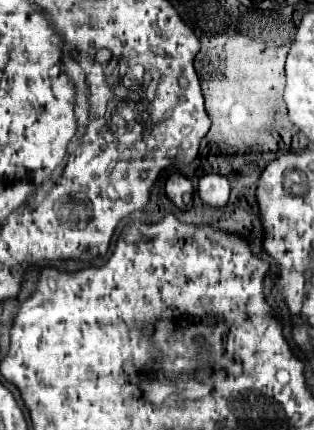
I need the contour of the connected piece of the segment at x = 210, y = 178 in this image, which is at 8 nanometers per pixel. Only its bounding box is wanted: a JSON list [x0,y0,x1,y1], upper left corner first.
[199,173,231,207]

